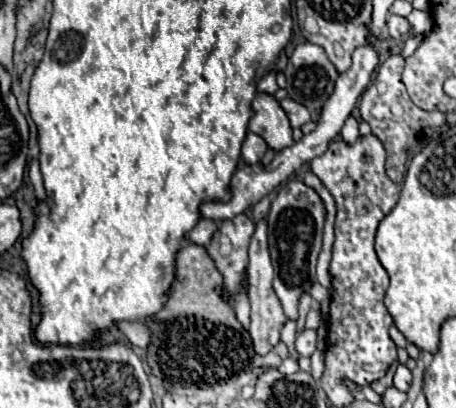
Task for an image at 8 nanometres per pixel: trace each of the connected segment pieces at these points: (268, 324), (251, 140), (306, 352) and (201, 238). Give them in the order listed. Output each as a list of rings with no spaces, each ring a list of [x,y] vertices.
[[[265,221],[257,223],[257,229],[251,237],[249,245],[249,267],[247,267],[247,279],[249,279],[249,301],[251,301],[251,339],[253,347],[259,355],[265,355],[279,343],[279,331],[285,323],[285,313],[281,311],[281,303],[277,303],[277,295],[273,291],[273,265],[267,249],[267,225]]]
[[[247,133],[245,141],[243,141],[243,147],[241,147],[241,159],[247,163],[247,165],[255,165],[261,161],[261,157],[265,155],[267,151],[267,143],[255,135],[255,133]]]
[[[301,331],[297,335],[297,341],[295,341],[295,351],[299,353],[299,357],[311,357],[311,353],[315,351],[315,331]]]
[[[199,219],[199,223],[195,225],[195,229],[187,233],[187,239],[193,241],[193,243],[197,243],[197,245],[209,247],[213,235],[217,233],[217,227],[219,227],[219,223],[213,221],[213,219]]]

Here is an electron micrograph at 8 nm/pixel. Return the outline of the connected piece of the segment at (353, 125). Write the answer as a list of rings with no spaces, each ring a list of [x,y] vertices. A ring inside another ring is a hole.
[[[353,115],[345,121],[345,125],[343,125],[343,129],[341,129],[341,137],[343,137],[343,141],[347,141],[347,143],[353,143],[353,141],[359,137],[357,121],[355,121]]]

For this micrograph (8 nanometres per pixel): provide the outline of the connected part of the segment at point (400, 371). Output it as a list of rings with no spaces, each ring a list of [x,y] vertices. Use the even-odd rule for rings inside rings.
[[[399,363],[399,367],[397,367],[397,371],[395,371],[395,383],[393,383],[399,391],[407,391],[409,389],[409,385],[411,385],[411,371],[407,369],[407,365],[401,365]]]

